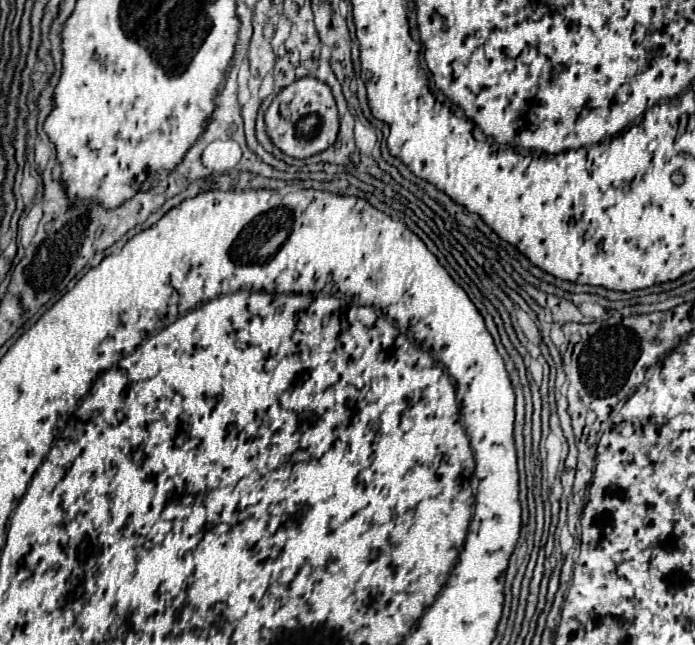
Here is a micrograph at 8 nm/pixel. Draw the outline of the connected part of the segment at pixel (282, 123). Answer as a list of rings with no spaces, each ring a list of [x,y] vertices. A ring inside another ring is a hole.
[[[302,77],[284,87],[270,103],[264,115],[266,133],[272,143],[286,155],[306,159],[328,149],[338,135],[338,111],[336,101],[326,83],[314,77]]]

